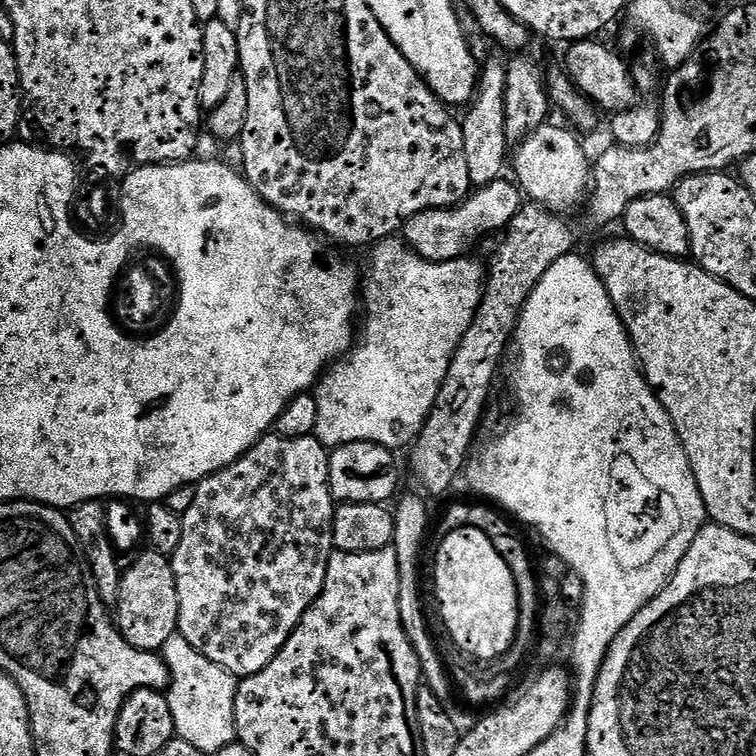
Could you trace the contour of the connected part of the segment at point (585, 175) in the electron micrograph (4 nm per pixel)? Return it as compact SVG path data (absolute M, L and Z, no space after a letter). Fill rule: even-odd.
M548 122L523 140L517 147L520 149L514 152L514 180L521 193L532 199L529 201L533 205L552 213L572 214L585 203L590 188L590 158L588 162L583 146L576 141L577 133L564 128L555 128L552 122Z

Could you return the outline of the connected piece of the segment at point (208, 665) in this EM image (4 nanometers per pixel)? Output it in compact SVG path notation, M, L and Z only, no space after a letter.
M178 634L164 644L162 655L170 677L166 695L170 702L170 714L174 714L176 736L190 742L190 746L198 746L198 750L206 754L215 754L237 743L234 722L237 677L210 662L210 658L198 654L198 650L194 650L194 646Z

